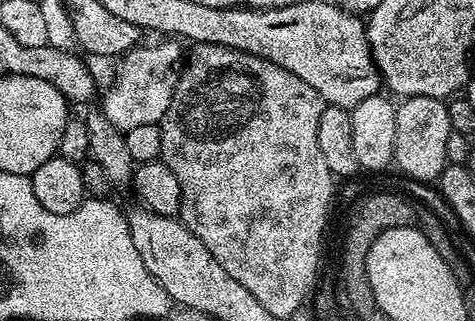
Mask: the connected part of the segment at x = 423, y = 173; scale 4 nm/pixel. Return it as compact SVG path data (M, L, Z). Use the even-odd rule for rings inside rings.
M405 97L400 100L395 117L395 153L393 163L405 175L431 184L440 179L447 157L447 137L455 123L449 120L446 104L435 97Z

